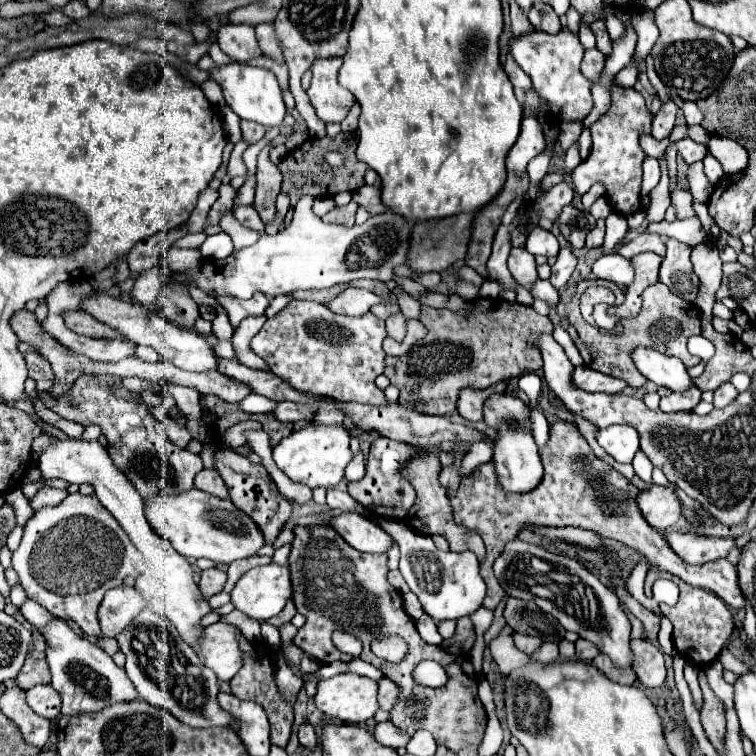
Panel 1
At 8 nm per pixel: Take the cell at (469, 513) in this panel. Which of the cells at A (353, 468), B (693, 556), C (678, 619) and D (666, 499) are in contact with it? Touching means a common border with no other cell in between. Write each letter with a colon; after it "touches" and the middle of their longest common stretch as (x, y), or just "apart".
A: apart
B: touches (682, 559)
C: touches (699, 587)
D: touches (643, 516)

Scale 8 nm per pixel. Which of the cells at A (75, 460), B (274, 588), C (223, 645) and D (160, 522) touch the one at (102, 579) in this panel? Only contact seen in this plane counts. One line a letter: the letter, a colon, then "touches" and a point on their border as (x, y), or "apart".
A: touches (115, 519)
B: apart
C: apart
D: apart

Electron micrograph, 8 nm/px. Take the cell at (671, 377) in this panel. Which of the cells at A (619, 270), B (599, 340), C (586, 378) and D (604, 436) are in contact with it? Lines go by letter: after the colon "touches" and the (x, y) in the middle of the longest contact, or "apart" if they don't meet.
A: apart
B: touches (657, 351)
C: apart
D: apart

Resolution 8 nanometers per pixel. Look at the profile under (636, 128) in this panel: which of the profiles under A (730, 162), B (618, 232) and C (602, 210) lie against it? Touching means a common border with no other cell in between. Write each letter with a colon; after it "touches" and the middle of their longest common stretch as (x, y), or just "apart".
A: apart
B: touches (619, 213)
C: touches (609, 201)

